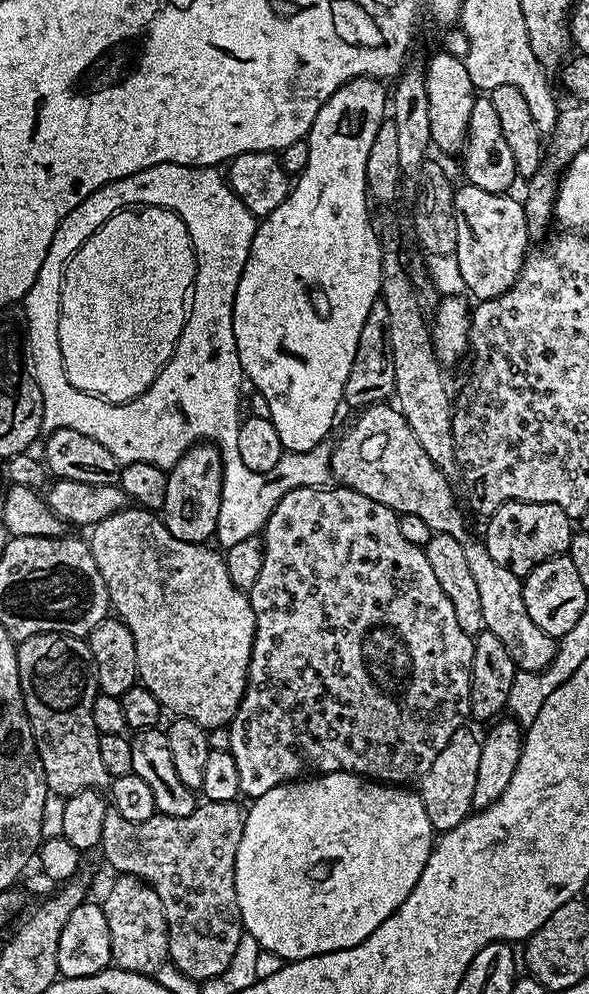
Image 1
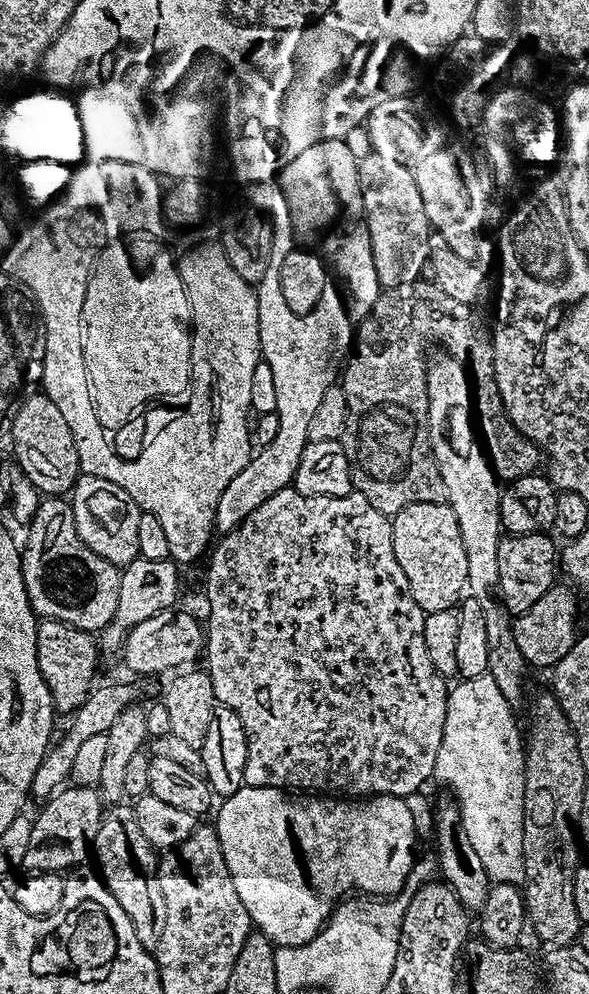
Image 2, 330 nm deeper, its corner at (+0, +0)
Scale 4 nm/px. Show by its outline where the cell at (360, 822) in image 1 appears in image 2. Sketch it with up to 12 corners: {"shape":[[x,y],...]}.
{"shape":[[242,787],[214,827],[273,945],[417,859],[403,796]]}

